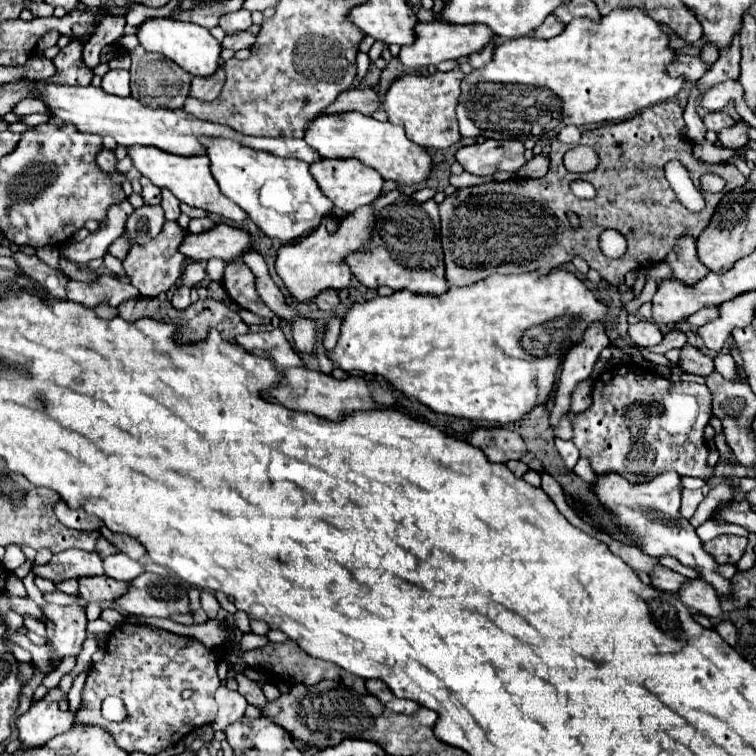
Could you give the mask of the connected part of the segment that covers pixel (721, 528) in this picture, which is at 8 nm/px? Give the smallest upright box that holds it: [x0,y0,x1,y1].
[696,520,749,543]

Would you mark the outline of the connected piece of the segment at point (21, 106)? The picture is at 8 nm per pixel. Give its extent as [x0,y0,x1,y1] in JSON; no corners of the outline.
[14,96,50,114]

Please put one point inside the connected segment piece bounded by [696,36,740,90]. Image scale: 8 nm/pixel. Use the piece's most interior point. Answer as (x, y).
(728, 66)

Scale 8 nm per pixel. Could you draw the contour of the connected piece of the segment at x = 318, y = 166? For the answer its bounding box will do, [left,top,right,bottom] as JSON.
[310,158,384,214]

